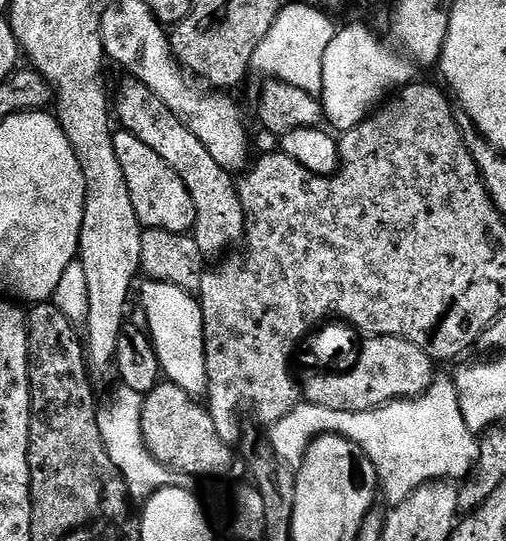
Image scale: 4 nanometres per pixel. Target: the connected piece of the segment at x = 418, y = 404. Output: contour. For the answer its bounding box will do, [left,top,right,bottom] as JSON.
[269,375,480,506]

